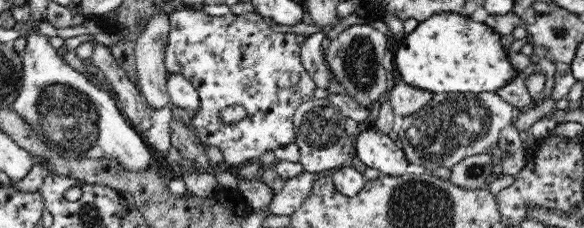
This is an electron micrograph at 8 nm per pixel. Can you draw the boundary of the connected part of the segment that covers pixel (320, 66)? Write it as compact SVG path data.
M324 27L323 32L318 31L309 34L304 39L300 49L302 64L311 74L317 87L320 87L321 89L328 89L329 84L334 79L334 75L326 63L326 52L321 48L321 41L323 41L324 38L323 33L328 32L330 29L331 27Z

